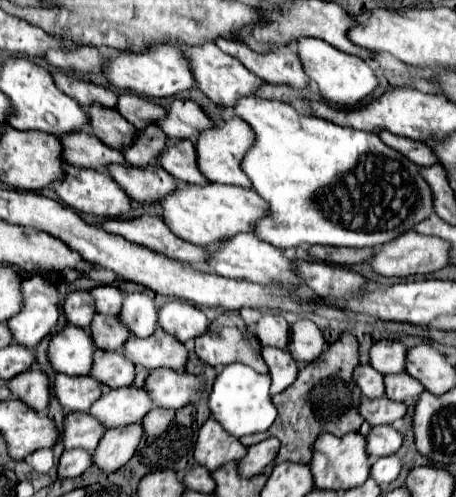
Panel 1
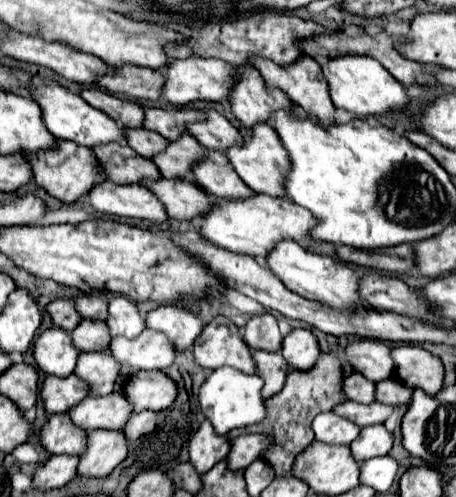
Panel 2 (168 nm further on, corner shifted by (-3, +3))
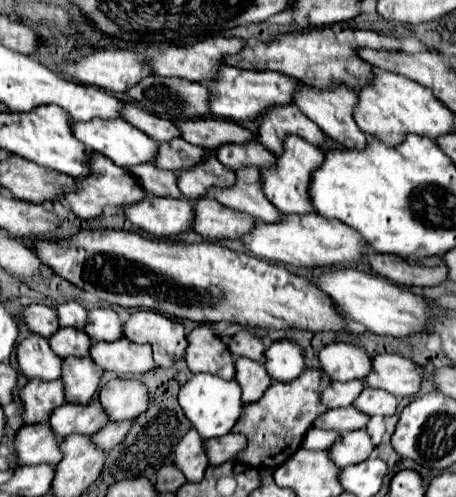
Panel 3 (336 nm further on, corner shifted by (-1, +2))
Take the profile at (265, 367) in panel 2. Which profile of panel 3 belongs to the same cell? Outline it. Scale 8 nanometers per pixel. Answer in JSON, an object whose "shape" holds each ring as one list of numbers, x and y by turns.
{"shape":[[239,357,235,361,235,381,241,383,241,397,245,405,257,401,271,385,271,377,265,373,263,363,245,357]]}

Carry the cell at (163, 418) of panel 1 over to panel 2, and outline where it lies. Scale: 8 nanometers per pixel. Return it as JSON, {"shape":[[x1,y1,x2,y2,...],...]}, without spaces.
{"shape":[[143,410,143,412,131,416,131,420,125,424,123,432,127,434,129,440,137,440,139,436,145,436,147,432,153,432,155,424,157,424,157,412]]}

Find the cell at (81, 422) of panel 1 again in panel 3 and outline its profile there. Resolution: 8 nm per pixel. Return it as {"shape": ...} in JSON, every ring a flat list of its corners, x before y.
{"shape":[[49,423,23,425,15,433,15,455,19,465,57,465,61,461,61,439,53,435]]}

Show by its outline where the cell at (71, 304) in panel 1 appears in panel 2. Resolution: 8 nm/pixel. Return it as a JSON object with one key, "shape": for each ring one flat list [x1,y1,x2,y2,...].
{"shape":[[59,298,59,300,53,300,51,304,47,304,47,312,51,314,55,326,67,328,69,332,75,330,77,324,83,320,83,316,79,316,79,312,75,312,73,298]]}

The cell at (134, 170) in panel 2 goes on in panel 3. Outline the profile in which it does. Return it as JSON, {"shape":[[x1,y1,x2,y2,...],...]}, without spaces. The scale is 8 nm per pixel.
{"shape":[[135,165,129,169,143,185,149,195,155,197,173,197,183,199,183,193,177,189,177,175,163,171,155,165]]}

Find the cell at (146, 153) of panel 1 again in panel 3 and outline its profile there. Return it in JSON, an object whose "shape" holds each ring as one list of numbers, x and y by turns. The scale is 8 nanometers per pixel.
{"shape":[[211,153,201,165,181,171,177,179,183,197,197,201,197,197,207,197,213,185,233,185,233,171,221,165,219,159]]}

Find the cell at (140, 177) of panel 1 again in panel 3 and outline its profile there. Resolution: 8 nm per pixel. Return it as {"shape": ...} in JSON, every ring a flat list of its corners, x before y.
{"shape":[[209,197,195,201,193,211,195,211,193,227,207,241,241,239,241,233,249,233,249,229,253,229,253,221,255,221,255,217,229,209]]}

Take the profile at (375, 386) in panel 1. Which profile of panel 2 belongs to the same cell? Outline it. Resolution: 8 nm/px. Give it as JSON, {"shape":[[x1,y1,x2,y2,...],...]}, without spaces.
{"shape":[[353,372,343,380,343,392,349,400,361,404,371,404,375,400,375,384,365,376,359,376,359,372]]}

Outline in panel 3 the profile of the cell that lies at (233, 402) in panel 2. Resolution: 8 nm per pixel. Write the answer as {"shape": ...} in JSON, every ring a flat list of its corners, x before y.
{"shape":[[211,373,193,375,179,389,177,401,179,401,181,409,185,411,185,417,189,417,191,425,197,429,197,433,203,439,213,439,213,437,227,435,231,431,231,427,237,423,237,419,241,417,241,411,243,411,241,387,237,385,237,381,225,381,225,379,215,377]]}

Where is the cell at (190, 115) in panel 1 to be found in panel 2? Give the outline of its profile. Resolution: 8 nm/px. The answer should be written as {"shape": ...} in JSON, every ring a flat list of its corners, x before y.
{"shape":[[201,110,205,114,205,120,187,124,187,132,207,150,227,150,231,144,241,144,239,130,221,114,215,110]]}

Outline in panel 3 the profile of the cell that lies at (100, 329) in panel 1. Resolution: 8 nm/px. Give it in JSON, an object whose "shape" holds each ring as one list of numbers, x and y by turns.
{"shape":[[65,327,65,329,57,329,57,333,53,333,53,337,49,337,49,347,61,359,65,359,65,357,87,357,89,347,91,347,91,339,87,337,85,331]]}

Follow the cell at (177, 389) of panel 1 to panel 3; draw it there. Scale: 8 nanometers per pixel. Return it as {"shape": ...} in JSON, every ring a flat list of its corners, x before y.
{"shape":[[113,379,99,391,99,403,109,421,135,419,149,407,145,387,135,379]]}

